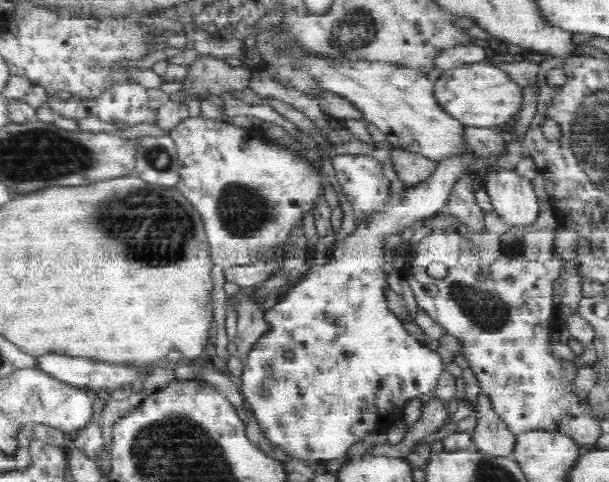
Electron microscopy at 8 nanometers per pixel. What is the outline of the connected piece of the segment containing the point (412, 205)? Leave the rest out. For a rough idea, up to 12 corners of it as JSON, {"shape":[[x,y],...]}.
{"shape":[[437,163],[265,312],[239,388],[290,459],[402,422],[444,361],[388,308]]}

